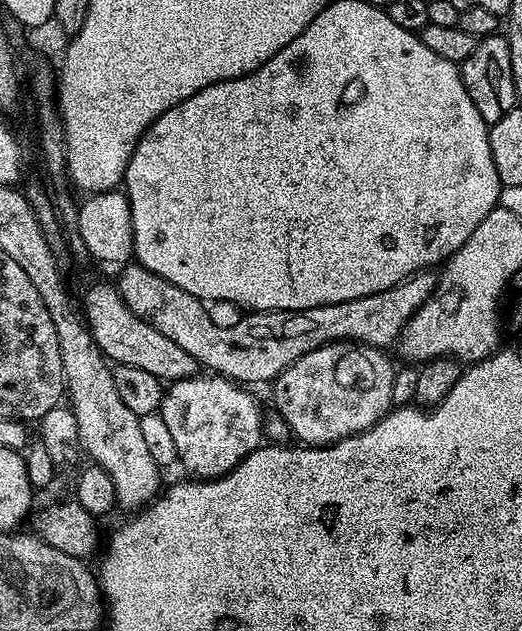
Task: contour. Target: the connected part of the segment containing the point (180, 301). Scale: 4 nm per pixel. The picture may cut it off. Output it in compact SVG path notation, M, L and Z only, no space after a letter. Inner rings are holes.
M135 262L119 269L120 280L118 287L120 296L126 302L126 306L138 318L142 318L158 334L166 334L170 342L178 342L190 358L194 358L201 369L209 373L222 376L226 380L234 380L241 386L253 386L252 384L264 384L276 379L302 354L310 354L310 350L318 350L324 344L331 344L338 340L351 340L361 344L373 344L376 348L387 349L388 344L395 345L400 339L402 330L408 324L409 318L424 305L433 292L436 291L438 283L435 275L431 271L425 270L410 276L408 279L382 290L378 294L366 294L366 298L354 298L350 302L334 302L326 306L317 308L307 308L301 312L248 312L241 320L236 320L233 324L215 324L212 316L207 312L205 301L199 300L194 294L186 294L174 282L166 282L158 274L146 270Z

